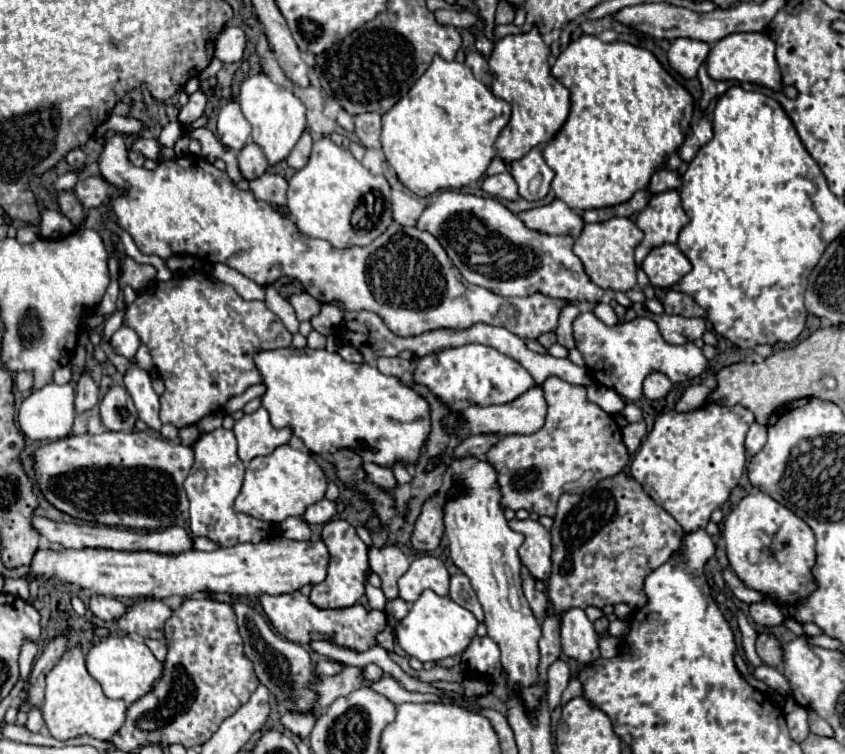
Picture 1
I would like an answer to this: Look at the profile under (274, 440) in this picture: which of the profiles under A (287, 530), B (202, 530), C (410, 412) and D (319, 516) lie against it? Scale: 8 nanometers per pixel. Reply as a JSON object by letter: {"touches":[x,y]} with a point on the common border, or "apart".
{"A":"apart","B":{"touches":[236,448]},"C":{"touches":[273,424]},"D":"apart"}

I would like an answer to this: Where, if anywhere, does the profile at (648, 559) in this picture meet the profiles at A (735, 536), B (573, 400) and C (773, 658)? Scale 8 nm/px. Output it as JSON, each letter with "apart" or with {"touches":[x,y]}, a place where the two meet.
{"A":"apart","B":{"touches":[584,491]},"C":"apart"}

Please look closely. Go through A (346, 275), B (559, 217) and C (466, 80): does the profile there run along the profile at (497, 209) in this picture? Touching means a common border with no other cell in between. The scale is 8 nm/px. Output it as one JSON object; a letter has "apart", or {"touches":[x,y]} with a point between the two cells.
{"A":{"touches":[480,285]},"B":{"touches":[542,232]},"C":{"touches":[447,189]}}

